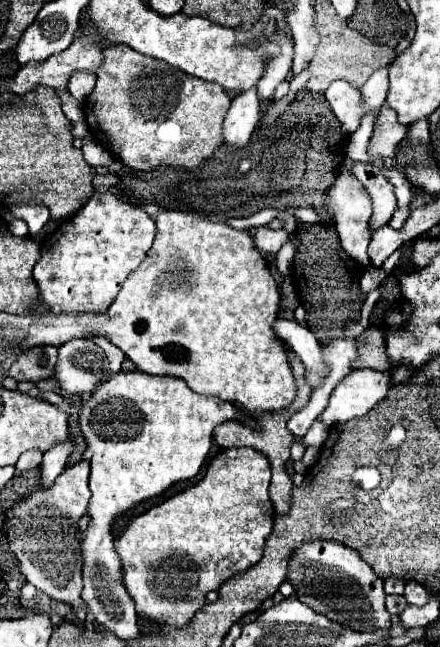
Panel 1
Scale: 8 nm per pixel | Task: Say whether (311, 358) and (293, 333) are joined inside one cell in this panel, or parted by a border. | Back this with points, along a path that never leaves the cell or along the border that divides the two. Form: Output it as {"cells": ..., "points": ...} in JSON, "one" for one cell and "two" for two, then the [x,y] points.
{"cells":"one","points":[[303,346]]}

